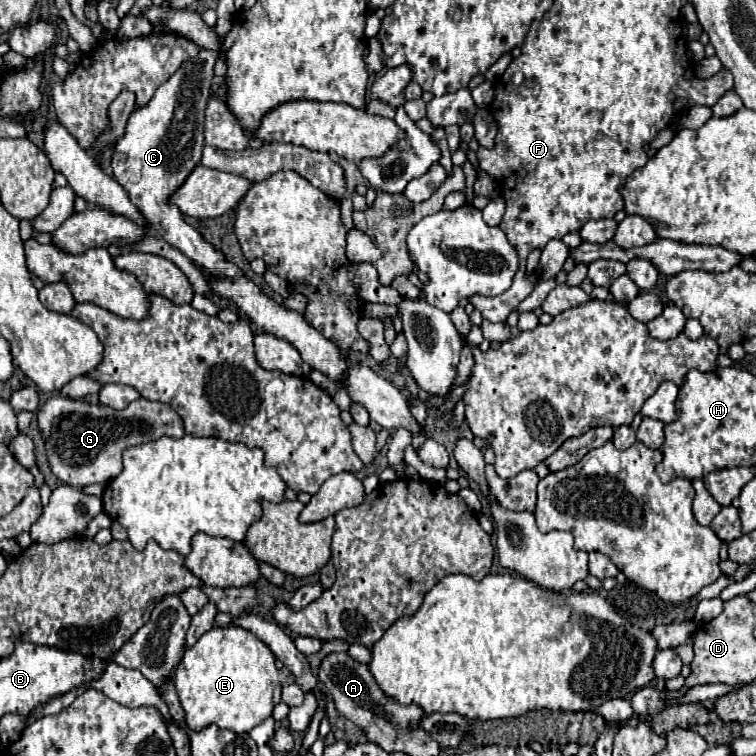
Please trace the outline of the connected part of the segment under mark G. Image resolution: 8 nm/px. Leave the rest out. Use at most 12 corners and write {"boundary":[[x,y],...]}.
{"boundary":[[64,396],[38,410],[62,484],[108,484],[128,446],[182,438],[180,416]]}

